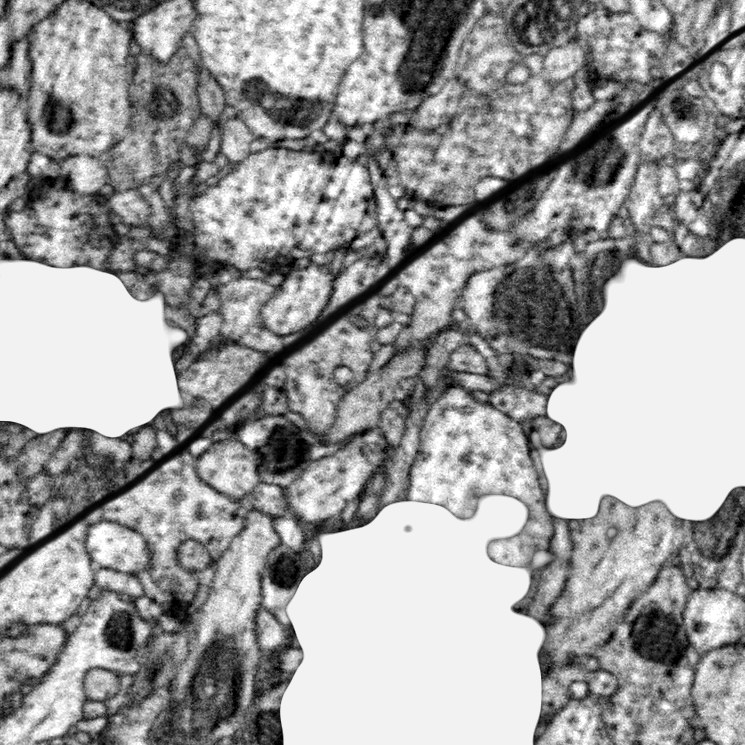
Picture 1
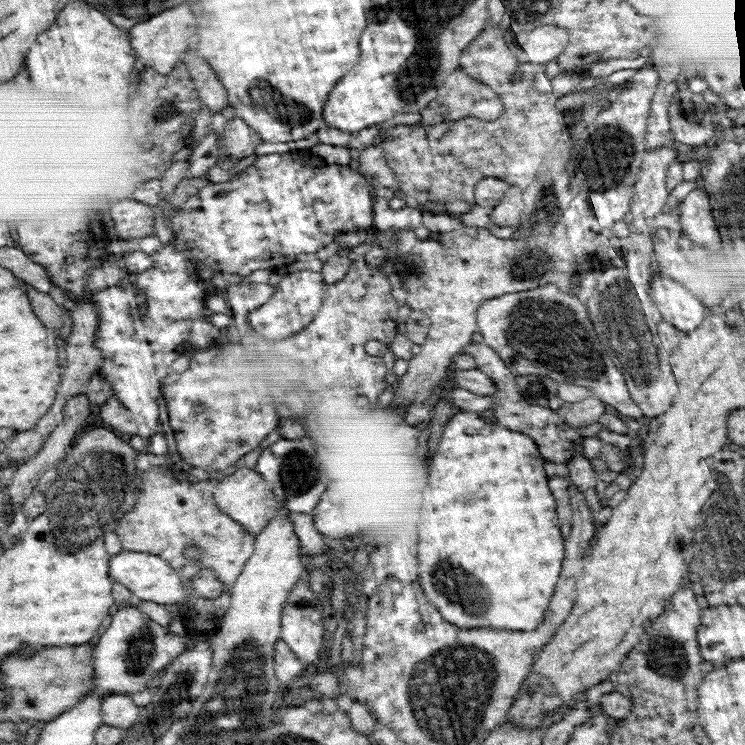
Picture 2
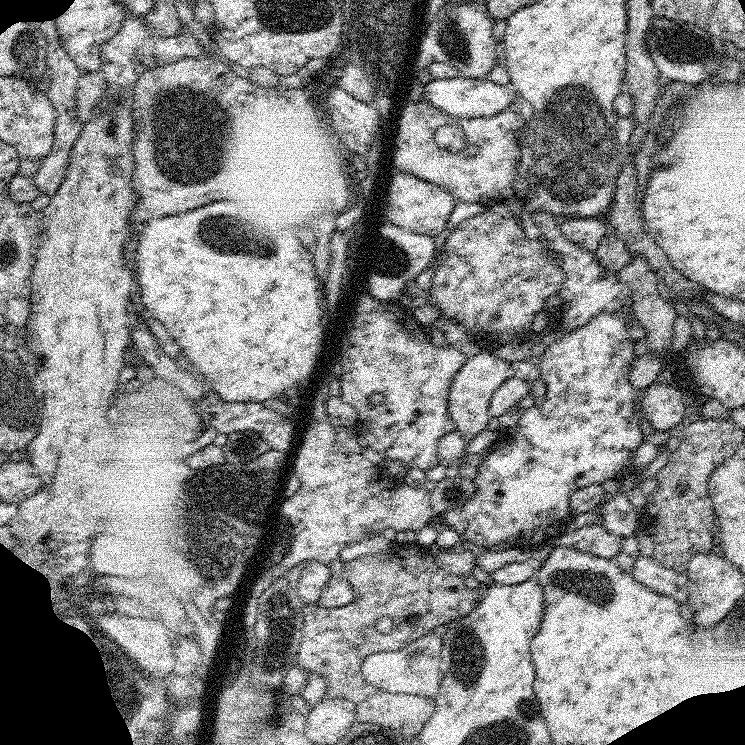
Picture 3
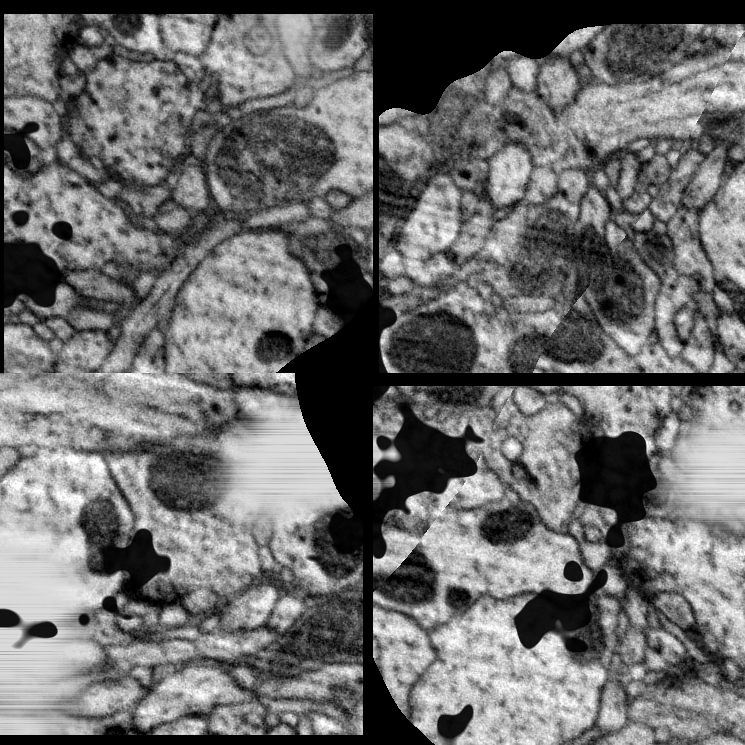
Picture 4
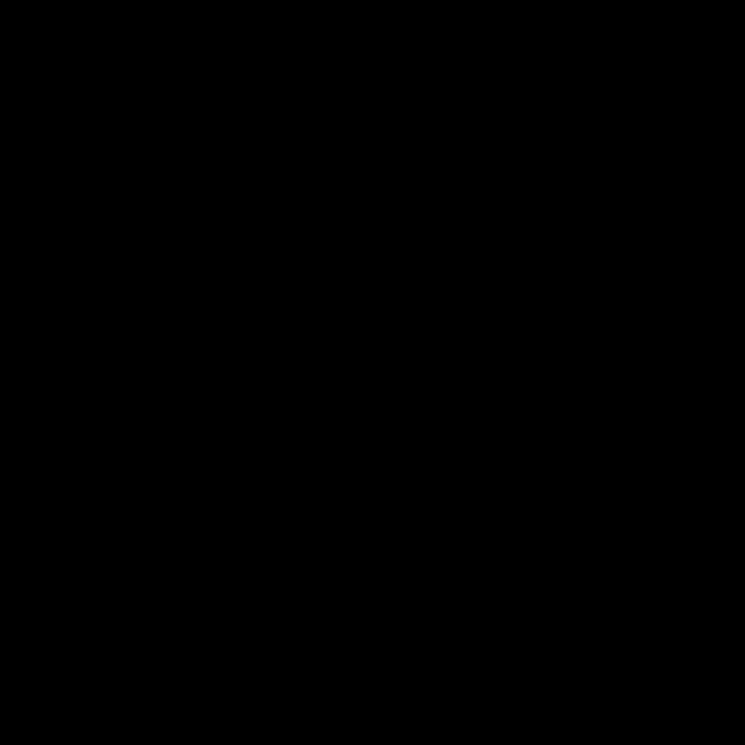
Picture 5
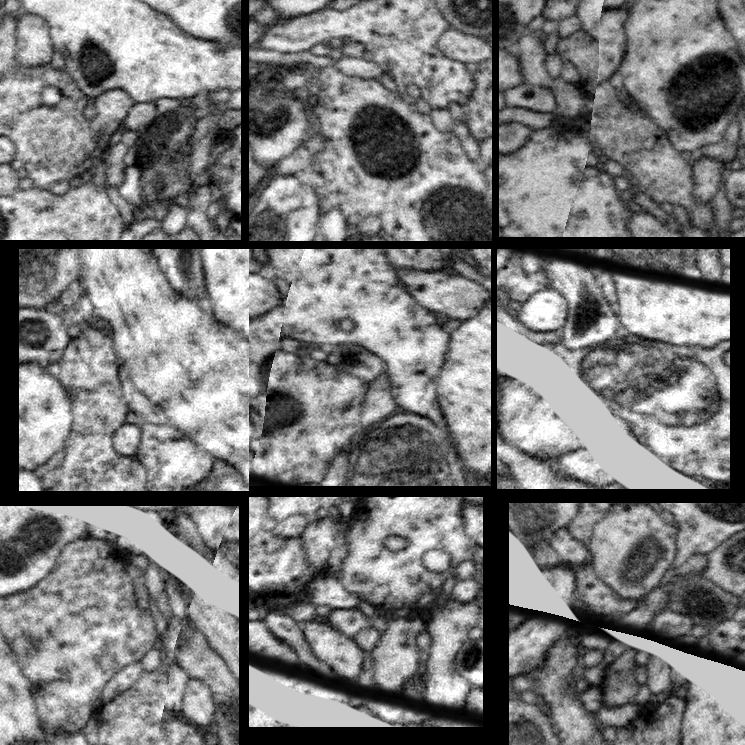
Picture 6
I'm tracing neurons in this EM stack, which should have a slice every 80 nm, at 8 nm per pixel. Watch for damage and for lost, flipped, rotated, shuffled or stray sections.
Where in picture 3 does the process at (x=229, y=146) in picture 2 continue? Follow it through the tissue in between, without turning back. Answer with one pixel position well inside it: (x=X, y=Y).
(x=593, y=539)

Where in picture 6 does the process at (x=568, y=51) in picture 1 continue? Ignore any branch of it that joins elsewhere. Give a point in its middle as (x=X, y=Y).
(x=452, y=44)

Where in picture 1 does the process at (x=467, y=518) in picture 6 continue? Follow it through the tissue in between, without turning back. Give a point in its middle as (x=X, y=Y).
(x=302, y=298)

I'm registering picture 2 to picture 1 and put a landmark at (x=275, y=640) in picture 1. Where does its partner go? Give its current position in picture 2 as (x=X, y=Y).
(x=291, y=666)

